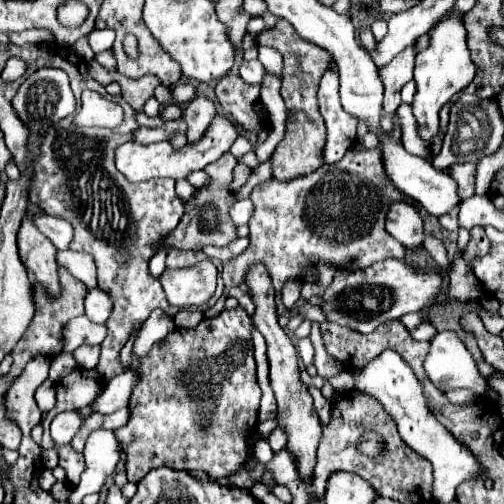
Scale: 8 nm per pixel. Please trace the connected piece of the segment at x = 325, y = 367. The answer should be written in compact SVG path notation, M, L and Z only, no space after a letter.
M313 322L309 339L312 346L314 346L314 366L318 368L318 374L322 378L332 378L332 376L336 376L338 372L344 370L344 366L340 366L330 354L326 354L324 344L322 344L322 338L320 338L319 323Z

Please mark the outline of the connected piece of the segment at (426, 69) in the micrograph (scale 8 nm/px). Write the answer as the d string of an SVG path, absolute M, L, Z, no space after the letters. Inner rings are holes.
M448 18L440 22L432 32L430 32L430 46L416 54L416 66L414 66L414 82L418 86L414 102L412 102L412 114L416 118L418 134L426 144L428 150L428 160L434 158L432 154L432 144L436 136L440 134L440 120L438 120L438 110L458 92L462 92L470 80L474 78L476 70L472 66L468 46L466 46L466 28L464 22L458 18Z

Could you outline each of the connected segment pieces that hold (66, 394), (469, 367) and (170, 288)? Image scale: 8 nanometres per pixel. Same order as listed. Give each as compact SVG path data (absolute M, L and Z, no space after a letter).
M77 369L62 379L63 381L57 383L56 406L54 406L48 414L42 416L42 428L44 428L44 436L42 436L42 444L40 444L42 448L54 446L54 444L52 444L52 438L50 438L50 432L48 432L48 426L50 426L50 420L52 420L58 412L64 412L64 410L80 410L97 398L101 383L93 381L100 379L96 371L95 376L90 373L94 371L95 370Z
M448 330L434 336L430 352L424 360L424 370L428 380L440 392L450 392L458 388L470 388L478 394L486 392L488 382L476 368L476 360L462 342L448 342Z
M200 262L188 270L166 270L160 282L172 306L202 306L214 296L216 274L212 262Z

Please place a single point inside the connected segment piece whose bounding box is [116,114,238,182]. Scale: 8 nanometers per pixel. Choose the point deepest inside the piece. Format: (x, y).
(138, 163)

